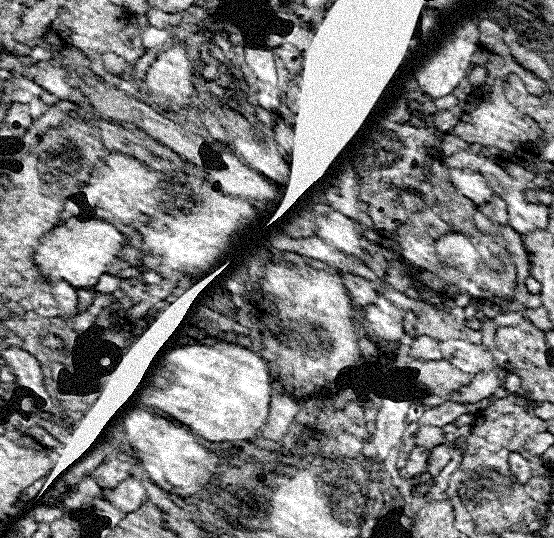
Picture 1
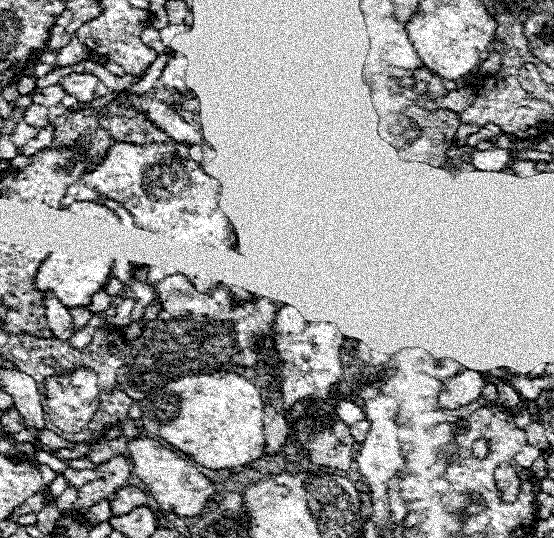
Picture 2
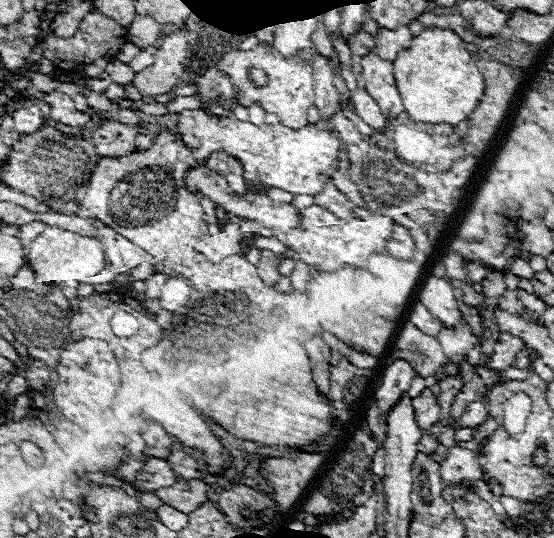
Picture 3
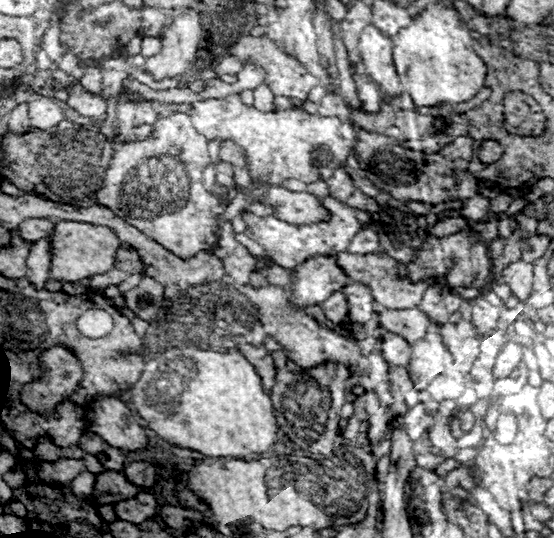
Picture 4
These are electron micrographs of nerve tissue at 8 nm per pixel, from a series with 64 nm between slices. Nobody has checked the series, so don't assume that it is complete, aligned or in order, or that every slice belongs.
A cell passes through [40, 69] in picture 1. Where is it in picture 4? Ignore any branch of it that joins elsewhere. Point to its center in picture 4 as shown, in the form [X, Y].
[81, 101]

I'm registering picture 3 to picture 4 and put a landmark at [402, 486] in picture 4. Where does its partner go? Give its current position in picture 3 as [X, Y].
[405, 471]

